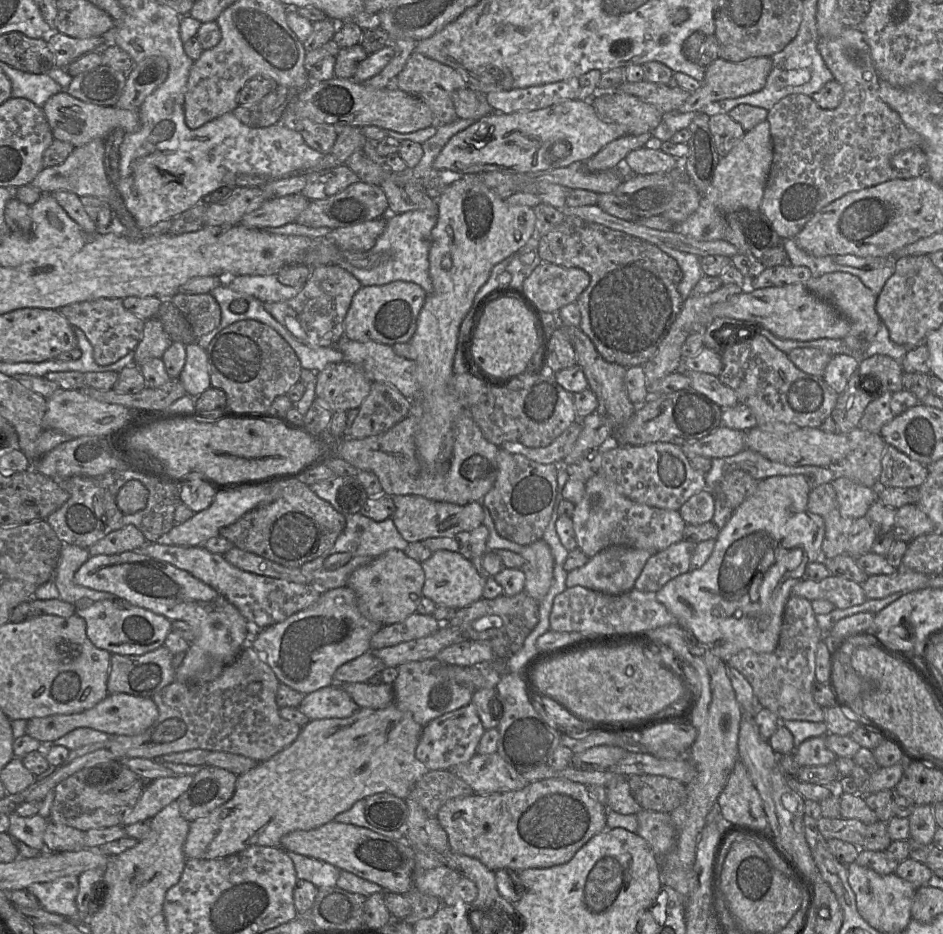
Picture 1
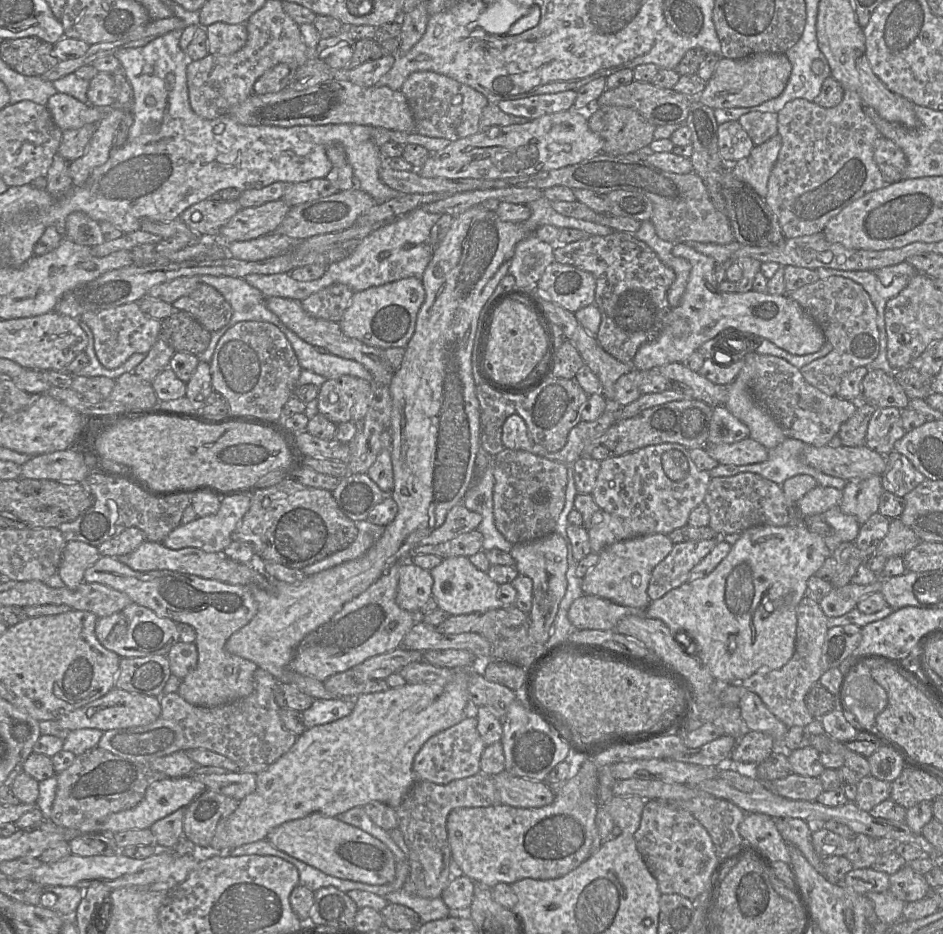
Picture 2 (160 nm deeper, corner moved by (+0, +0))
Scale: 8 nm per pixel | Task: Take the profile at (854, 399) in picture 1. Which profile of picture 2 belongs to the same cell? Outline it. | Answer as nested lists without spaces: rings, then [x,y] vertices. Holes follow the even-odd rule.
[[[857,402],[856,412],[840,426],[838,431],[843,446],[857,447],[865,445],[868,424],[875,409],[876,407],[869,403]]]

